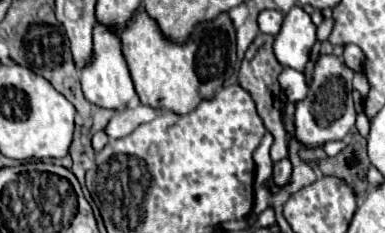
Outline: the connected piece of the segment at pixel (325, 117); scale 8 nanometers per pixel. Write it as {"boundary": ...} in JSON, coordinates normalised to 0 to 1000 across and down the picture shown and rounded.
{"boundary":[[[829,240],[808,318],[808,361],[797,361],[797,412],[777,438],[766,438],[766,489],[761,489],[761,532],[766,532],[766,592],[771,609],[797,635],[839,635],[844,609],[865,601],[891,601],[912,549],[922,541],[922,455],[917,455],[917,300],[896,283],[896,266],[875,240]]]}

